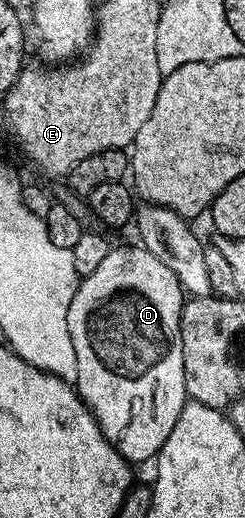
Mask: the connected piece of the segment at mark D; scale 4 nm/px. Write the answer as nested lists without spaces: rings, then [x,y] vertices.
[[[116,244],[109,251],[109,255],[105,255],[105,260],[97,267],[97,271],[93,271],[93,275],[80,280],[77,291],[73,295],[73,303],[69,303],[69,315],[67,316],[69,339],[73,339],[73,351],[77,355],[77,375],[73,382],[74,388],[77,390],[80,399],[91,409],[91,413],[101,427],[105,439],[128,463],[147,460],[150,462],[159,456],[165,439],[169,439],[169,431],[173,431],[173,423],[177,423],[177,415],[181,415],[184,405],[189,400],[185,387],[185,363],[181,351],[181,311],[185,304],[183,287],[177,279],[177,275],[173,271],[169,271],[169,267],[165,267],[165,263],[161,263],[161,259],[157,259],[157,255],[153,255],[144,249],[142,244],[134,244]]]

